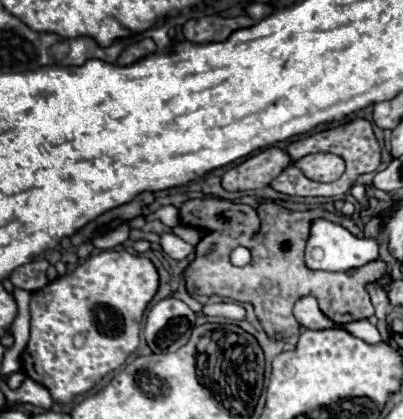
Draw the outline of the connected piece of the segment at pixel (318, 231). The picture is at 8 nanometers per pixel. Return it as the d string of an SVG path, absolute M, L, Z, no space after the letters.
M316 218L310 226L310 238L306 244L306 264L314 270L352 270L360 268L370 260L378 258L378 244L370 238L356 238L346 228L326 220Z

